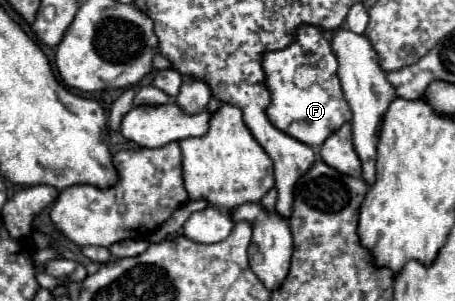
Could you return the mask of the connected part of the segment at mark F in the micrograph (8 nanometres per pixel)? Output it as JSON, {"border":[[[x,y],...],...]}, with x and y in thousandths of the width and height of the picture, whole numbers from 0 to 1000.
{"border":[[[662,80],[644,140],[622,166],[578,173],[582,279],[596,306],[587,392],[604,425],[675,485],[705,485],[736,425],[771,399],[771,365],[754,326],[741,259],[741,193],[714,113],[684,80]]]}

